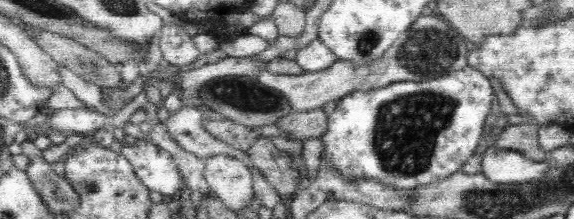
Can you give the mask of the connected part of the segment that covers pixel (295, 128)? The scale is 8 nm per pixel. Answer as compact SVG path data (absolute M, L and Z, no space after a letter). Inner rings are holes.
M323 108L304 112L292 112L280 118L276 124L289 138L306 140L320 138L328 130L328 115Z

